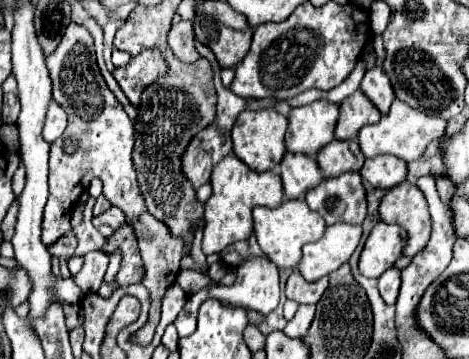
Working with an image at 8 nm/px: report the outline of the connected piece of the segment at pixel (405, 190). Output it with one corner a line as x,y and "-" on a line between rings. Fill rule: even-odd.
402,182
398,184
396,188
388,190
382,200
380,200
380,206
378,206
378,216
382,222
386,224
398,224
406,230
406,246
404,246
404,256
414,256
416,252
420,252
424,248
424,244
428,242
430,238
430,212
428,212
428,204
424,200
424,194
420,192
418,186
414,184
408,184
408,182

